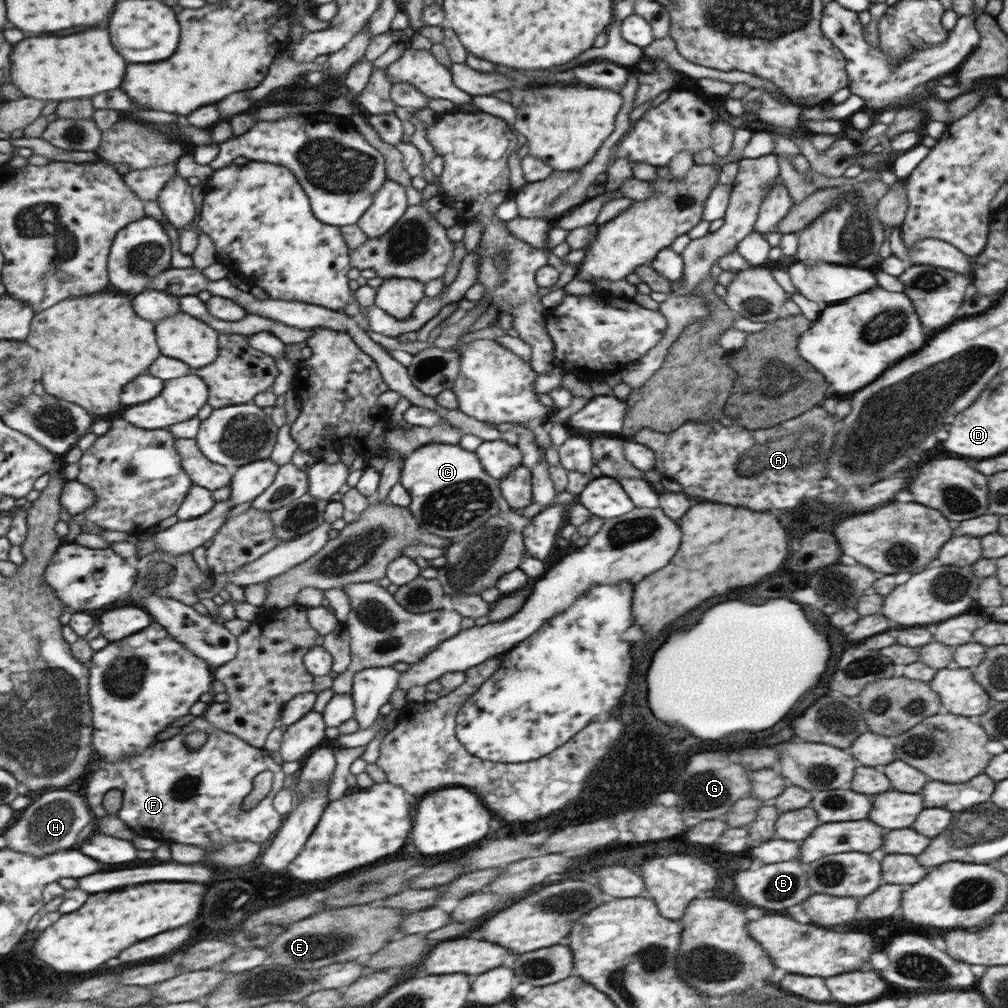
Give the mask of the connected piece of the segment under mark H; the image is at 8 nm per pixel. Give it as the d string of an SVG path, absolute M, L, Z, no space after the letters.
M60 789L43 794L31 806L20 812L17 820L1 835L6 838L6 848L31 856L47 856L71 848L85 826L93 822L93 814L83 796Z

